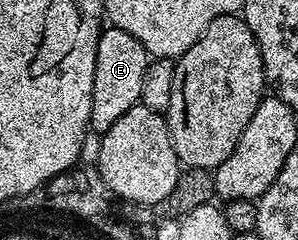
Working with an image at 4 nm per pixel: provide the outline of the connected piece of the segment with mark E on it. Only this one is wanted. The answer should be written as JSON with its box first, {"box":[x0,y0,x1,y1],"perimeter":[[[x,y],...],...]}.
{"box":[89,25,151,133],"perimeter":[[[109,25],[102,30],[99,45],[95,53],[95,85],[93,86],[93,108],[89,126],[94,132],[103,133],[127,113],[127,109],[138,106],[143,93],[143,76],[147,74],[147,65],[151,56],[145,52],[143,45],[123,33],[123,29]]]}

